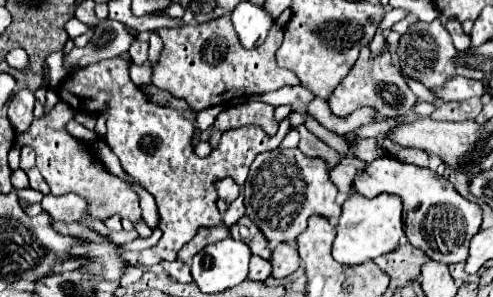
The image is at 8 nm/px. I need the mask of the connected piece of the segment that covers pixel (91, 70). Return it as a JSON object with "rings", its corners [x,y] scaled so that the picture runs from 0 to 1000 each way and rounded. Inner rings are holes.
{"rings":[[[223,195],[195,209],[170,236],[142,249],[114,303],[122,337],[142,350],[142,323],[158,330],[162,370],[215,391],[219,492],[239,525],[247,572],[260,586],[264,620],[288,626],[304,646],[320,687],[329,801],[304,842],[292,842],[292,889],[325,889],[333,875],[353,875],[361,842],[385,815],[406,768],[442,761],[450,727],[438,700],[438,613],[446,599],[475,599],[483,620],[499,613],[503,566],[519,519],[560,505],[580,444],[588,438],[584,394],[566,418],[564,451],[544,465],[523,424],[491,424],[462,438],[450,478],[422,532],[402,532],[385,492],[391,421],[357,364],[312,350],[296,316],[288,316],[264,269],[262,229],[268,202]],[[434,566],[442,579],[434,579]]]}

